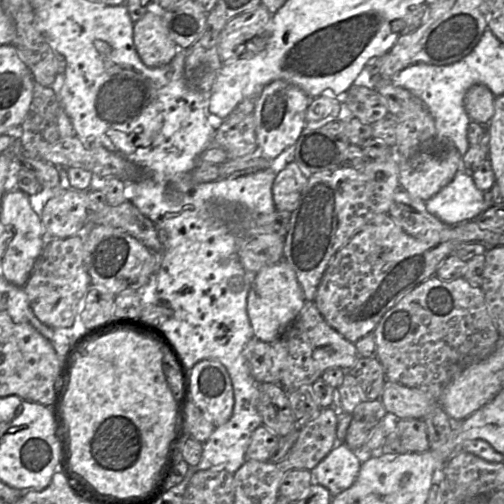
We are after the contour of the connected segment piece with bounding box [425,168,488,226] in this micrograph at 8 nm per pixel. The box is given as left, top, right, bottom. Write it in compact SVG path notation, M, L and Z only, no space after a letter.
M463 168L448 185L425 202L426 210L443 223L456 225L474 220L488 209L483 196L471 173Z

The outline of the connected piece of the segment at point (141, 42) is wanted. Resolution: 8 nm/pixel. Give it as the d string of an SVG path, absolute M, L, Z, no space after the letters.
M160 10L150 11L134 23L133 39L141 60L152 68L168 64L179 50L170 37Z

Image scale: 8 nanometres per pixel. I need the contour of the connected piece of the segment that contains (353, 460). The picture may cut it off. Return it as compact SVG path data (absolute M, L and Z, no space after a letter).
M337 443L329 454L311 470L313 481L327 488L334 497L353 485L361 464L355 451L345 443Z

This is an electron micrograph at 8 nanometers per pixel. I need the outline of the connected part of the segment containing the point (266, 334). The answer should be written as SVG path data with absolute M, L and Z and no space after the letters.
M284 260L263 267L255 274L247 298L247 313L254 337L266 343L273 343L298 317L304 303L296 275Z

